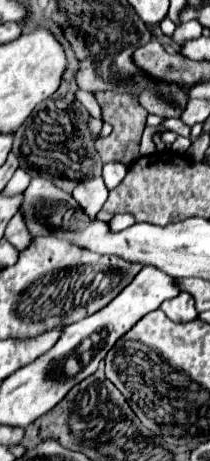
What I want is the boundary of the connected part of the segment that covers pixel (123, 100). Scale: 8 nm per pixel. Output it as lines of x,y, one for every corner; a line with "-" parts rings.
95,92
95,98
101,106
101,118
103,122
109,122
113,126
113,132
105,138
105,140
95,140
95,150
101,156
103,162
109,160
119,160
125,166
133,164
133,160
139,158
139,140
145,128
145,118
147,112
143,110
143,106
139,104
135,94
119,94
119,92

